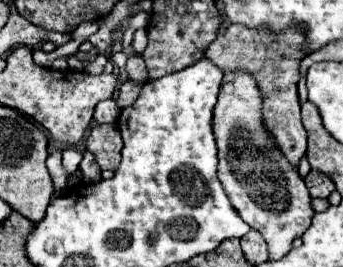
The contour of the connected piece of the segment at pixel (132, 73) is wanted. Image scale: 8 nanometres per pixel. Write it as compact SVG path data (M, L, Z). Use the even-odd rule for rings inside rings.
M133 54L127 59L126 72L130 79L146 82L148 79L148 72L143 58L139 55Z

